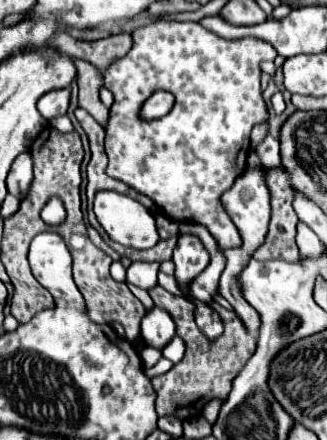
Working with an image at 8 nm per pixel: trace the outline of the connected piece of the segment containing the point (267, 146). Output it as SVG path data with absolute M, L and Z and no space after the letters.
M266 135L264 141L254 147L254 153L260 157L264 167L278 167L280 163L280 145L272 135Z

